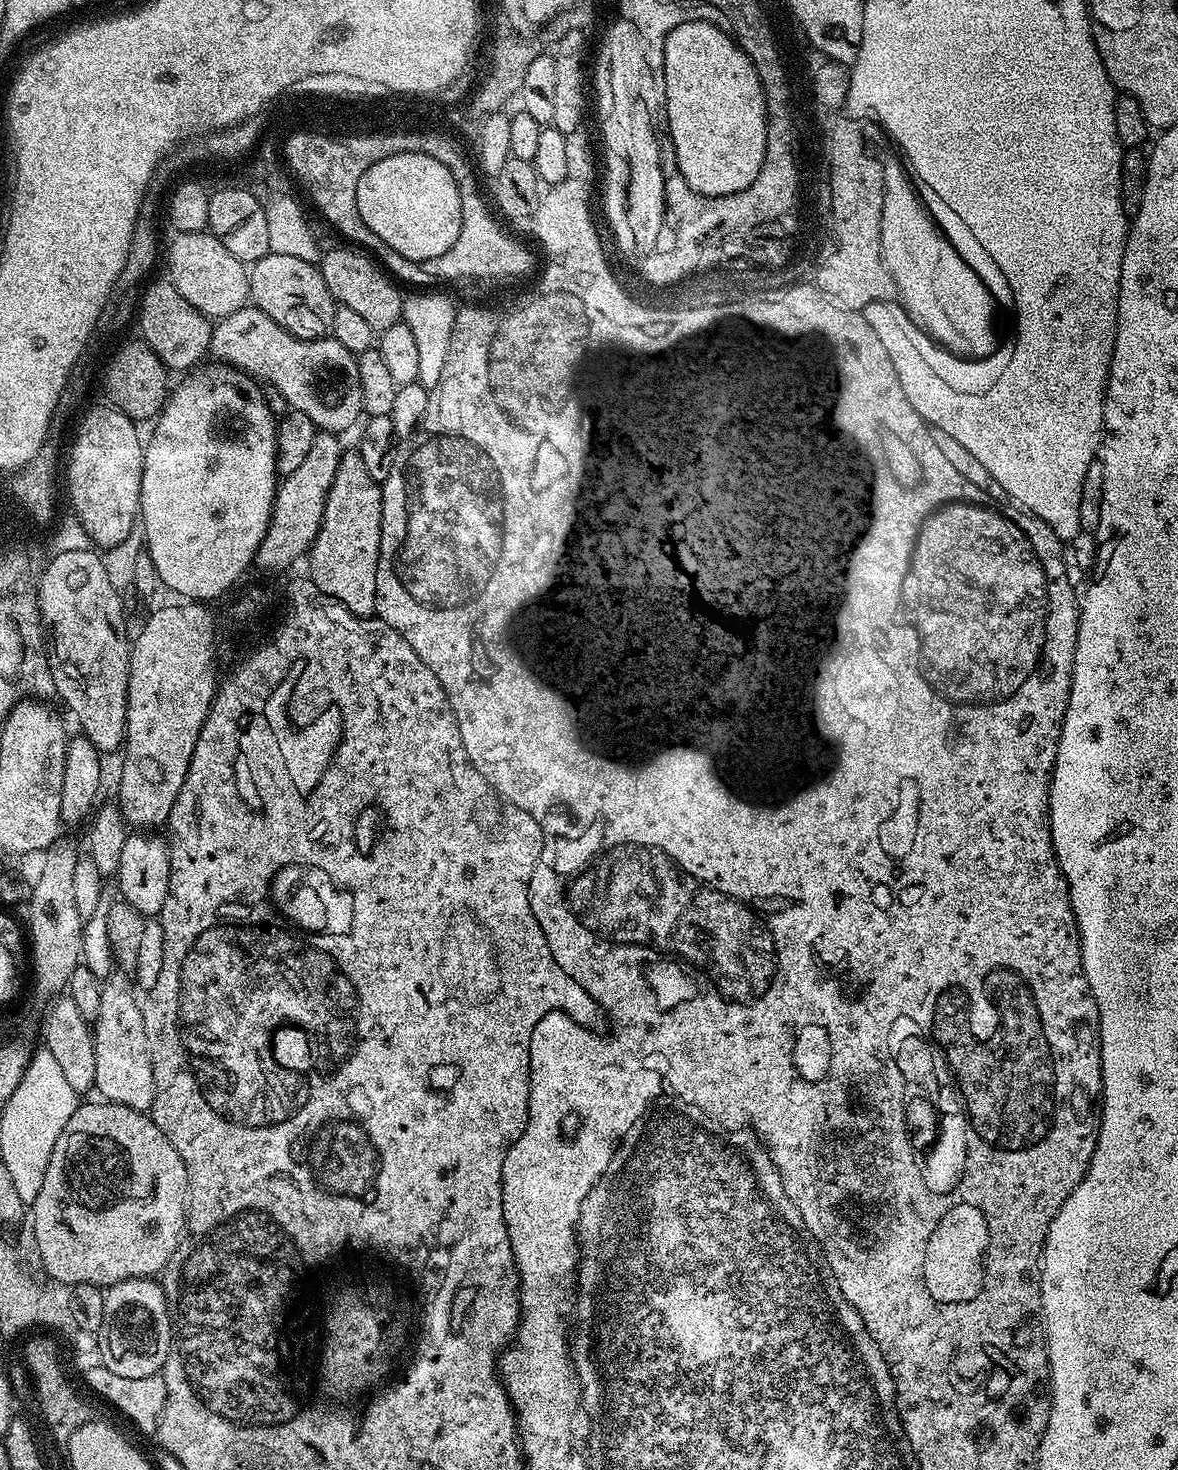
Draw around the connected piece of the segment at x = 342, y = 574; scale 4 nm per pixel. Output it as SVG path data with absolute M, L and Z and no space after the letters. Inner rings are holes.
M345 451L340 458L338 474L328 491L322 514L322 526L306 557L307 579L316 587L317 593L329 596L354 616L368 618L376 611L376 567L380 557L380 523L382 522L381 485L370 478L366 462L362 462L359 451Z

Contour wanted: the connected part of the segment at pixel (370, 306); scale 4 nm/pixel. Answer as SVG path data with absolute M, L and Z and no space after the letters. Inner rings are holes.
M352 246L332 248L319 257L318 267L333 300L339 306L350 306L361 318L370 322L377 333L401 323L404 310L404 296L397 281L371 255ZM364 255L364 256L363 256ZM397 288L397 289L396 289Z

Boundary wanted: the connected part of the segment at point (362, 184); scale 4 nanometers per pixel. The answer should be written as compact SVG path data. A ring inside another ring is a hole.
M396 150L393 156L384 156L381 160L373 159L369 169L362 174L362 178L358 181L357 188L357 208L361 215L362 222L366 224L386 244L394 250L398 250L398 254L402 254L410 262L421 262L430 258L437 258L440 254L445 254L450 246L454 245L455 239L458 238L459 228L464 226L462 222L462 212L465 210L460 203L461 192L460 186L456 184L455 178L451 176L450 170L442 162L438 162L437 158L432 157L426 150L420 152L400 152L404 150Z

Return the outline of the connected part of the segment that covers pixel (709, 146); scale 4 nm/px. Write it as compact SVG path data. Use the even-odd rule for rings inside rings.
M711 20L674 26L664 47L664 93L668 107L668 136L677 152L680 176L695 195L724 196L746 190L758 178L768 148L768 107L756 68L728 33Z

